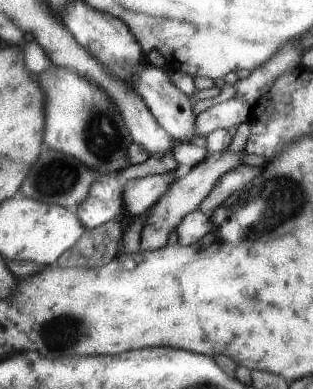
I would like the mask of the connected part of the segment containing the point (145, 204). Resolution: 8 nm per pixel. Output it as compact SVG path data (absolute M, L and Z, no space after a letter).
M175 172L124 181L125 209L136 218L143 216L157 204L160 196L164 195L164 192L168 191L168 188L176 181Z

